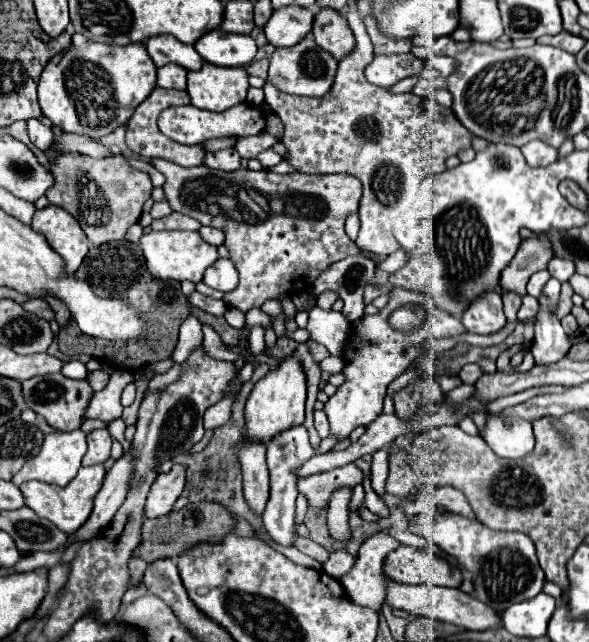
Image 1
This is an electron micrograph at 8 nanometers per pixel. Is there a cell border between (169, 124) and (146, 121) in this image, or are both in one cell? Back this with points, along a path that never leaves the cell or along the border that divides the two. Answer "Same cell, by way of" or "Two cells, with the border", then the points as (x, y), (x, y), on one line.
Two cells, with the border (189, 105), (165, 109), (158, 118), (158, 128), (164, 136), (180, 144), (188, 146), (201, 145)

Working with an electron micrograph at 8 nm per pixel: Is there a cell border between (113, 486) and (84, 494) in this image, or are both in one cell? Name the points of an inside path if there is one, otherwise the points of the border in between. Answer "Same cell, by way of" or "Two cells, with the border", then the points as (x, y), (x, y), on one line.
Two cells, with the border (68, 535), (79, 530), (80, 526), (83, 526), (84, 522), (90, 517), (94, 509), (94, 498), (101, 490), (107, 472)

